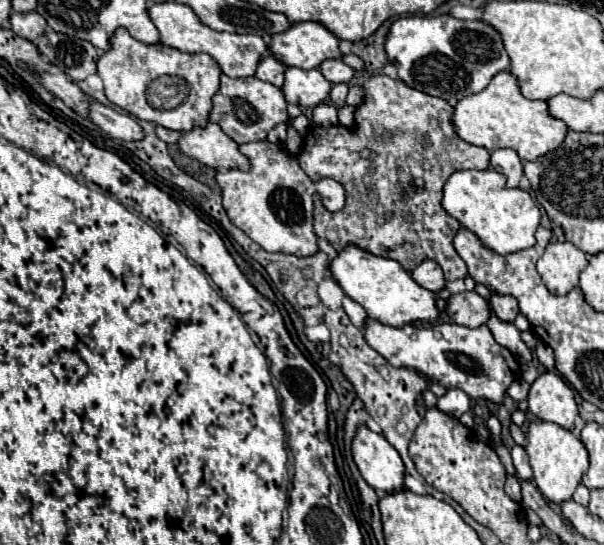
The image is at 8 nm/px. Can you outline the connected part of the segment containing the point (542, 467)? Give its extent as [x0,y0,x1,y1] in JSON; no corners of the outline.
[526,421,588,505]

